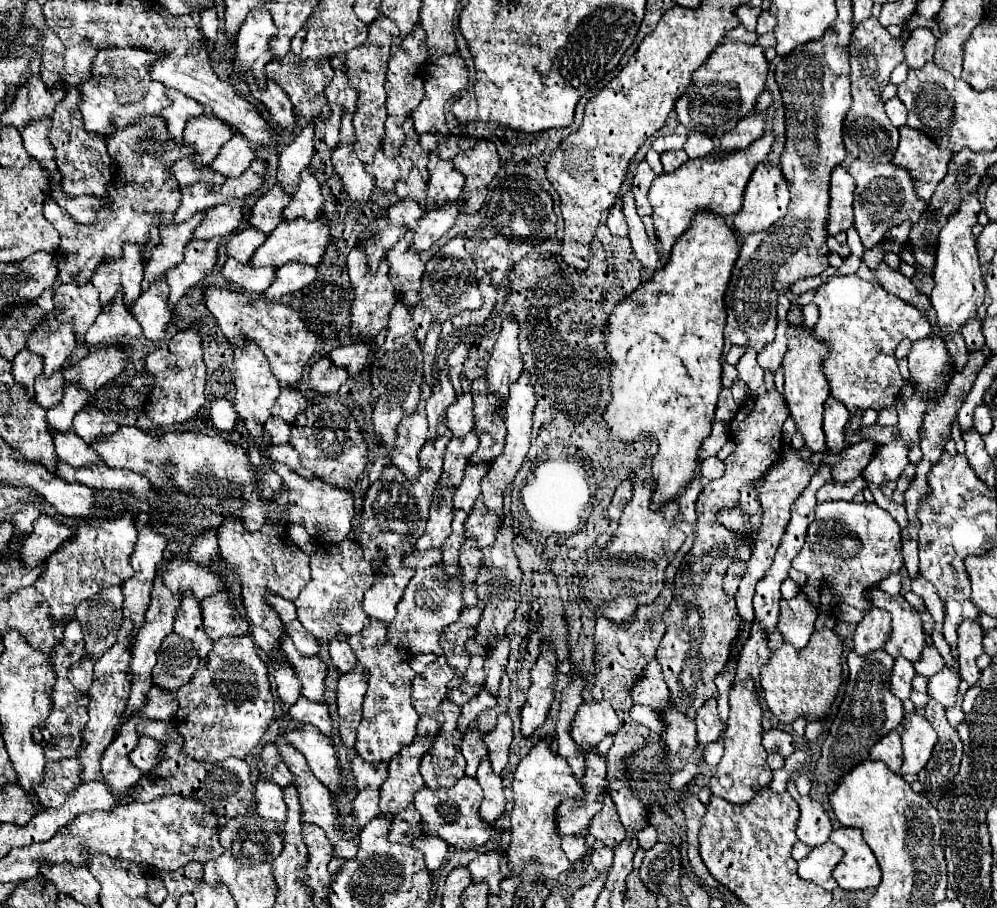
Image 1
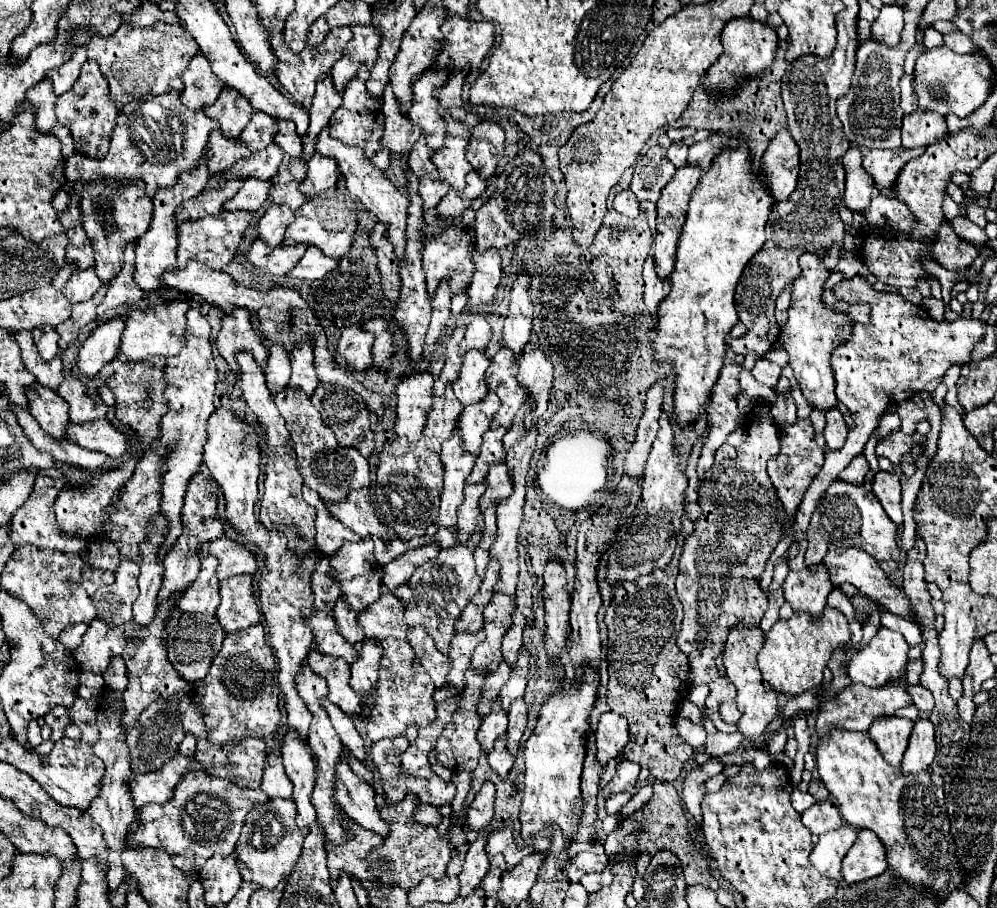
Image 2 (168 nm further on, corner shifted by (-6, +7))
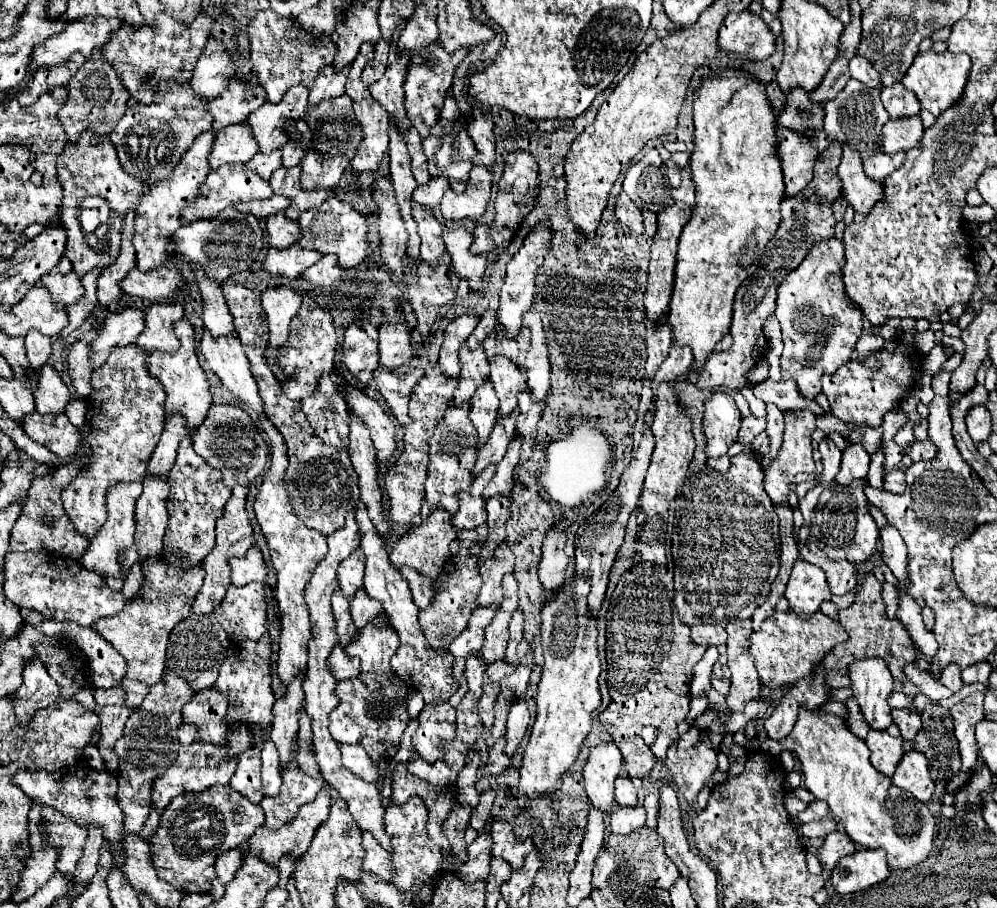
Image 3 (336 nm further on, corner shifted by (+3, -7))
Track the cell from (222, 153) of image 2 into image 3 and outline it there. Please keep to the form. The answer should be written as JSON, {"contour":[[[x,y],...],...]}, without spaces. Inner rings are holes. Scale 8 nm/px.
{"contour":[[[246,122],[228,126],[220,132],[216,132],[216,144],[212,146],[210,152],[210,168],[216,170],[226,162],[232,164],[246,164],[252,160],[252,156],[258,152],[256,140],[252,138],[252,132],[248,130]]]}

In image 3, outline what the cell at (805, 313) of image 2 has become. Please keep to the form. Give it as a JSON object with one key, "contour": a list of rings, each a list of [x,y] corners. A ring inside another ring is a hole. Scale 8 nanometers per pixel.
{"contour":[[[834,238],[822,240],[810,250],[802,264],[782,280],[778,288],[778,306],[774,314],[782,326],[784,342],[780,358],[782,380],[796,380],[800,394],[804,394],[804,398],[810,400],[814,400],[822,392],[820,376],[832,374],[854,356],[856,340],[862,334],[862,312],[846,296],[842,268],[842,242]]]}

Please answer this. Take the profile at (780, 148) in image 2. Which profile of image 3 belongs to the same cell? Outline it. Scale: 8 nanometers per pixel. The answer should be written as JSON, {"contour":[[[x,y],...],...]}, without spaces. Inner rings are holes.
{"contour":[[[778,128],[778,158],[784,174],[786,194],[784,198],[796,196],[812,178],[816,156],[832,142],[824,130],[816,132],[816,142],[810,142],[802,134],[796,134],[786,128]]]}

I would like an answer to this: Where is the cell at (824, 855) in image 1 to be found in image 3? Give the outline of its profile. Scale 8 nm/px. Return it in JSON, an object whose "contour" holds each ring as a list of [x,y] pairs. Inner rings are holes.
{"contour":[[[844,832],[828,834],[824,844],[818,848],[818,860],[820,860],[820,866],[822,866],[822,878],[828,880],[830,872],[836,866],[836,862],[842,856],[848,856],[852,852],[856,852],[856,846],[854,846],[854,842]]]}

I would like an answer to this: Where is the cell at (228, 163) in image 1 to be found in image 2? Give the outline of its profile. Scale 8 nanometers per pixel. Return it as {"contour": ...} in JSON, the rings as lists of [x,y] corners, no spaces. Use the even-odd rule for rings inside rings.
{"contour":[[[255,110],[251,116],[251,122],[245,126],[239,140],[241,144],[249,146],[251,152],[259,152],[259,150],[265,150],[269,144],[273,144],[275,134],[277,134],[275,118],[261,110]]]}

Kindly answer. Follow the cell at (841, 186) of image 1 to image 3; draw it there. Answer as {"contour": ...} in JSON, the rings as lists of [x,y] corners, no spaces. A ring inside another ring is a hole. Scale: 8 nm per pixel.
{"contour":[[[842,146],[842,162],[838,166],[838,178],[842,182],[842,198],[848,206],[854,208],[856,214],[868,214],[868,210],[884,196],[884,188],[880,182],[866,178],[862,170],[860,152],[850,146]]]}

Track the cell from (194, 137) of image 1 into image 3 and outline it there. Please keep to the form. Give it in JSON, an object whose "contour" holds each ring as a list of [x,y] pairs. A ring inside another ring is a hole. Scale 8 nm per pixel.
{"contour":[[[236,78],[230,82],[228,90],[224,90],[224,94],[220,94],[220,98],[210,102],[208,112],[214,118],[214,132],[224,130],[226,126],[232,124],[240,124],[248,118],[250,112],[254,112],[256,108],[260,108],[266,100],[266,92],[262,90],[260,84],[250,84],[246,78]],[[244,88],[252,88],[246,96]]]}

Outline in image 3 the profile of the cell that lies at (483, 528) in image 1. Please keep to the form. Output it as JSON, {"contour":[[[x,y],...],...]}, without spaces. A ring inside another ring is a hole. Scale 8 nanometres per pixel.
{"contour":[[[512,440],[508,446],[508,452],[504,454],[502,462],[496,468],[496,474],[492,476],[490,484],[482,492],[484,500],[488,500],[494,494],[510,494],[514,486],[514,468],[518,466],[518,458],[520,458],[520,442]]]}

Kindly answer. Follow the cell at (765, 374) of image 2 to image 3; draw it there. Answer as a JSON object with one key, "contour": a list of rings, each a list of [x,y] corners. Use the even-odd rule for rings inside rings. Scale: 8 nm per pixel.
{"contour":[[[764,380],[760,384],[754,386],[754,396],[760,398],[766,404],[776,404],[782,412],[788,410],[812,410],[813,413],[824,415],[825,412],[816,402],[806,400],[798,394],[798,386],[794,380],[782,380],[782,382],[774,382],[774,380]]]}

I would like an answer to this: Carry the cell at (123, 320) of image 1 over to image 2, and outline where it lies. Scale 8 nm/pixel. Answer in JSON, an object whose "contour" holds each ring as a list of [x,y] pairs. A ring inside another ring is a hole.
{"contour":[[[127,244],[125,246],[125,262],[121,272],[109,282],[107,294],[103,298],[103,302],[97,306],[97,314],[105,314],[117,306],[133,306],[139,304],[145,294],[141,292],[141,288],[135,284],[133,280],[133,272],[135,272],[135,244]]]}

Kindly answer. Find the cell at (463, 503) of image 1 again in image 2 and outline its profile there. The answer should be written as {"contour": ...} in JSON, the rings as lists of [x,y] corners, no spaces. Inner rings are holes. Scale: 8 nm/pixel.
{"contour":[[[499,426],[493,430],[487,430],[483,436],[483,444],[481,444],[481,452],[477,456],[477,462],[471,470],[471,474],[467,476],[467,484],[479,484],[485,480],[489,466],[493,462],[499,462],[501,458],[505,458],[505,450],[503,450],[503,436],[505,436],[507,428]]]}

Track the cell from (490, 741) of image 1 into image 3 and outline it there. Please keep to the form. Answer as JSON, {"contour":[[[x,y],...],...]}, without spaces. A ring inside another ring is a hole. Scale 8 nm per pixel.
{"contour":[[[524,700],[516,702],[510,708],[508,714],[508,724],[506,724],[506,754],[512,756],[516,752],[516,748],[520,746],[520,740],[524,738],[526,730],[528,730],[528,722],[530,722],[530,712]]]}

